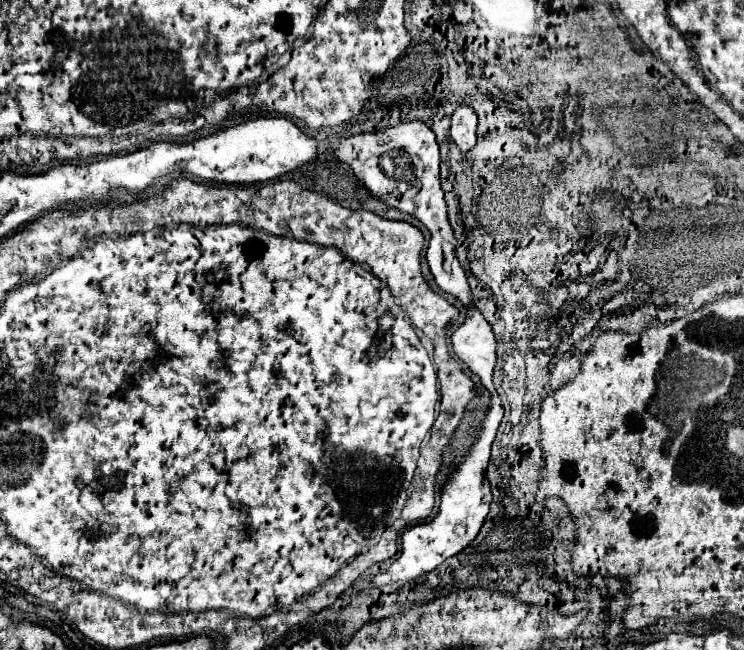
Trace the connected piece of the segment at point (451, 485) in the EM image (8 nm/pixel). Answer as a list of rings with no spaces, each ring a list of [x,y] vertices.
[[[495,392],[491,396],[491,410],[487,412],[481,428],[479,428],[479,438],[473,444],[471,452],[465,456],[463,464],[451,474],[449,482],[443,486],[441,492],[441,506],[439,506],[439,514],[425,524],[417,524],[411,528],[411,532],[407,530],[403,534],[403,552],[399,558],[395,558],[393,562],[385,562],[381,566],[381,572],[373,578],[373,586],[383,586],[383,584],[393,584],[393,582],[409,582],[415,580],[421,574],[427,574],[431,570],[435,570],[439,564],[443,564],[449,556],[459,554],[465,546],[469,546],[479,528],[483,526],[487,512],[489,512],[489,504],[491,504],[491,486],[487,482],[485,470],[489,464],[489,454],[491,454],[491,444],[495,440],[499,422],[503,418],[503,406],[501,406],[501,398]]]

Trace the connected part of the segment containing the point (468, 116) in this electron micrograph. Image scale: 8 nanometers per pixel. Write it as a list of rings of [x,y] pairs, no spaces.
[[[459,106],[451,116],[451,138],[461,152],[469,152],[475,146],[477,116],[471,106]]]

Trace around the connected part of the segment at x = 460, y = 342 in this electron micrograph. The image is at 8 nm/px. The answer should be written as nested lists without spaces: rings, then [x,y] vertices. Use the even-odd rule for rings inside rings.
[[[467,312],[465,324],[451,336],[455,354],[481,378],[481,384],[493,384],[495,336],[481,312]]]

